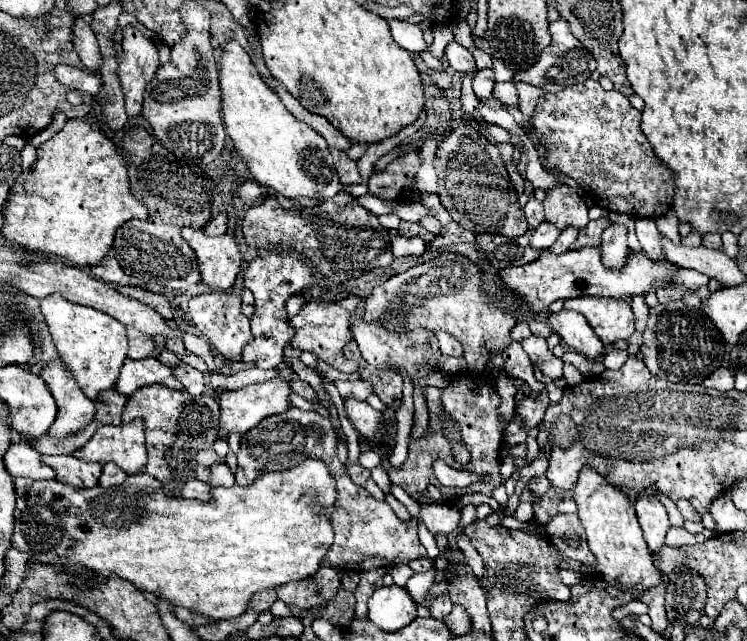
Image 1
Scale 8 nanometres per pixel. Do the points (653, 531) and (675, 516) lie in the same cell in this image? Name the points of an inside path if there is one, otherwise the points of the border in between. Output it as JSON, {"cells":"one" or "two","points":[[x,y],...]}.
{"cells":"two","points":[[656,496],[660,500],[660,502],[662,502],[662,504],[666,507],[666,510],[669,514],[671,525]]}

